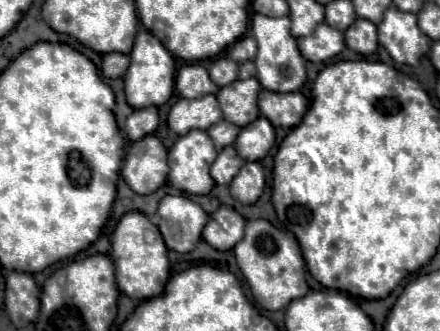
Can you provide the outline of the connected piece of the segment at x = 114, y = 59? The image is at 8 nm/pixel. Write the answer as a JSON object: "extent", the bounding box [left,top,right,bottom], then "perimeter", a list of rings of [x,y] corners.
{"extent":[102,53,130,79],"perimeter":[[[108,53],[102,59],[102,75],[108,79],[122,77],[126,73],[126,65],[130,65],[128,55],[124,53]]]}

